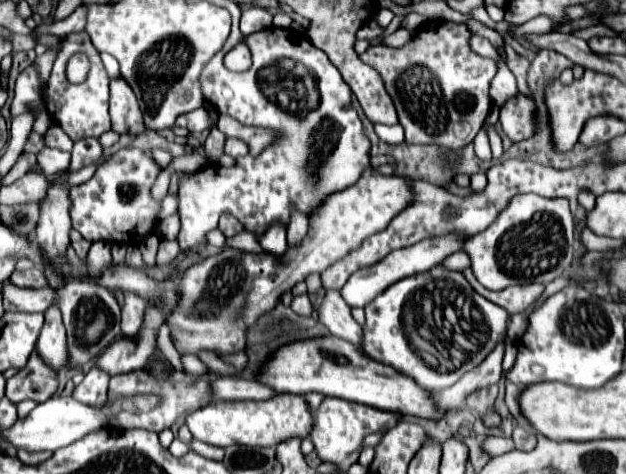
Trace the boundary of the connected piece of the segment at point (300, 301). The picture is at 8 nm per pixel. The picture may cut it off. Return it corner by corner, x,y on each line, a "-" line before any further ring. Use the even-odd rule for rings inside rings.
307,294
293,297
291,308
300,316
311,316
312,313
312,305

